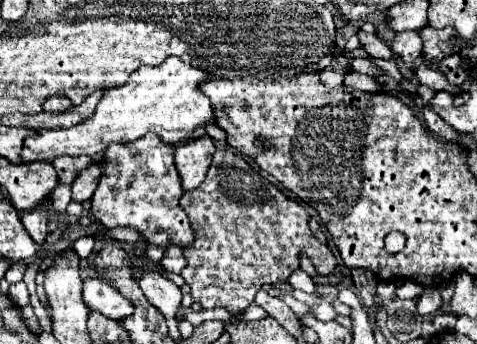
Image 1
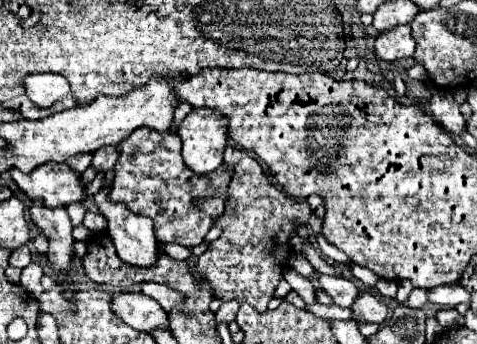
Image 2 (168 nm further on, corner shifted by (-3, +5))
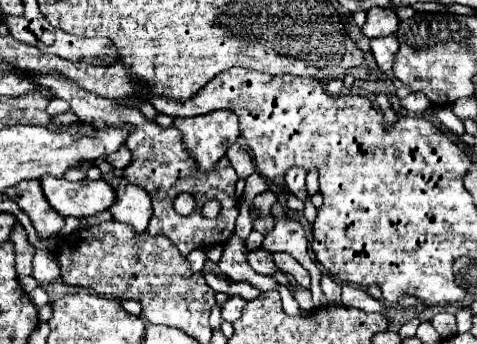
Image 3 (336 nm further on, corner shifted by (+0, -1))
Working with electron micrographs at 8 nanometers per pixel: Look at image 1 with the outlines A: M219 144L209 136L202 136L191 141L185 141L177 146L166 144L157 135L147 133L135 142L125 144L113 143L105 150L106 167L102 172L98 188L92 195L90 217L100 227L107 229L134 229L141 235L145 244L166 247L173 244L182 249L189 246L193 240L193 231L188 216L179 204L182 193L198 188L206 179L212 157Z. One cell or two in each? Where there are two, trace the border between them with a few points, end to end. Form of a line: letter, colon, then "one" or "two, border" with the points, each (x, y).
A: two, border (176, 146), (173, 153), (173, 161), (184, 191)

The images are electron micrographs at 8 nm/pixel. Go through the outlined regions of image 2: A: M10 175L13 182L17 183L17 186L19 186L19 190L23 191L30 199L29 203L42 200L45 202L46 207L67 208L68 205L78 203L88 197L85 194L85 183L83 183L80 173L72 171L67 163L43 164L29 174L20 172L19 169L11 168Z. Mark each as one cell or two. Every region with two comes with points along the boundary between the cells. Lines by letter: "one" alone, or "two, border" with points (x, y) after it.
A: one

